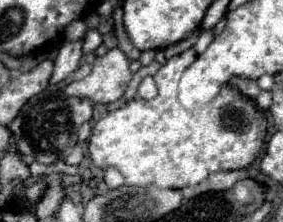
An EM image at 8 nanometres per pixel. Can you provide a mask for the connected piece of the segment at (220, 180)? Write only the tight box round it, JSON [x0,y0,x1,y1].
[181,172,241,198]

